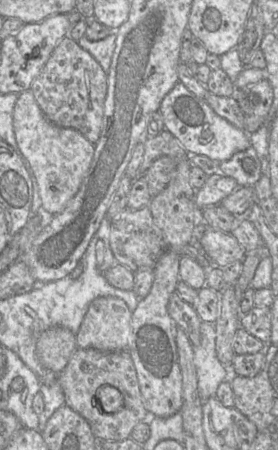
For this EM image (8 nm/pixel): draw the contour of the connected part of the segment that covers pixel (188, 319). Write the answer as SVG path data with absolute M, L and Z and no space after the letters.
M177 291L173 292L168 302L168 314L175 324L183 329L193 347L200 344L200 324L195 308L181 299Z

